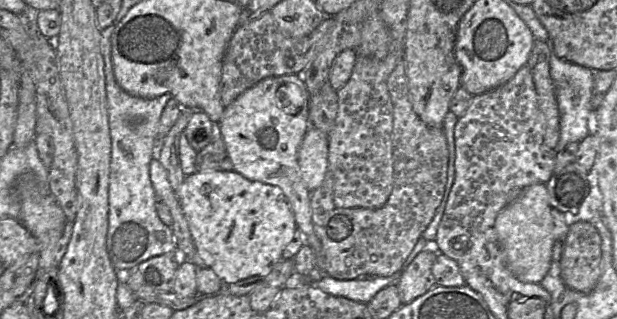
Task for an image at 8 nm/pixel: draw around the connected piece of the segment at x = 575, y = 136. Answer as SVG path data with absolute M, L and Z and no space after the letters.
M548 38L550 49L549 69L554 84L560 114L560 136L554 150L562 150L570 142L580 142L592 131L594 70L560 59L554 51L553 43Z

